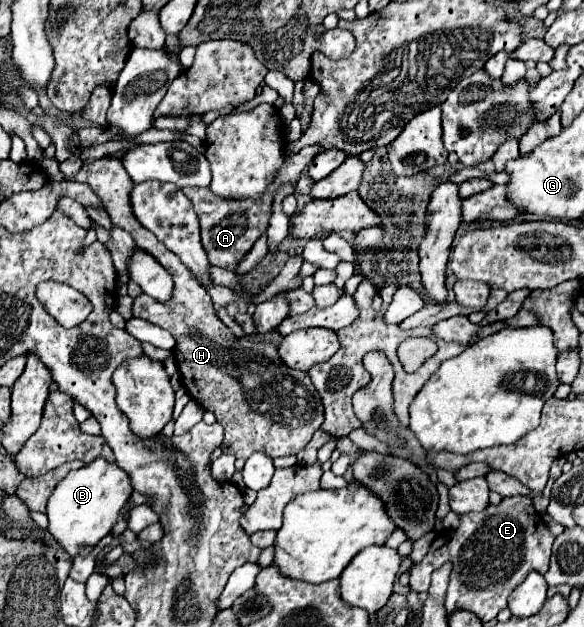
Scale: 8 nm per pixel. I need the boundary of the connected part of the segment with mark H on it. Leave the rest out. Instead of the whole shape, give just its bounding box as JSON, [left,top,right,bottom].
[65,157,323,459]

